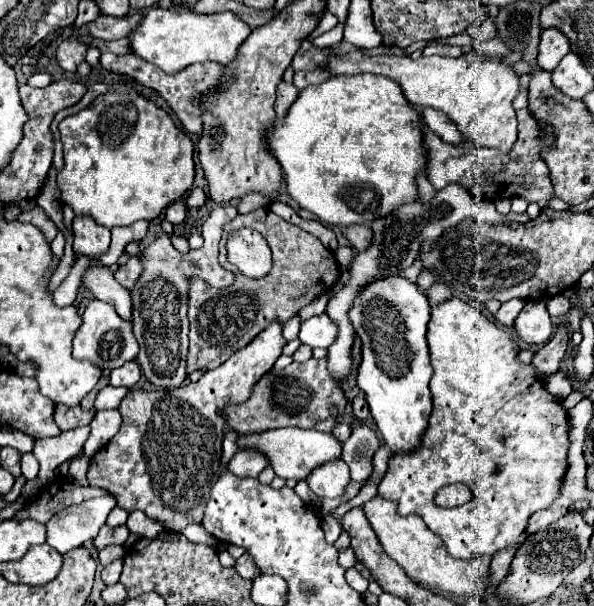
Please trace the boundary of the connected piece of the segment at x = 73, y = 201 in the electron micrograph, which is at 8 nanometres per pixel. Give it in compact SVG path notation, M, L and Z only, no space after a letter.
M126 82L120 84L120 90L118 84L112 84L92 106L64 118L58 124L58 132L64 146L64 166L58 172L62 202L70 206L76 216L92 216L106 228L130 226L136 220L154 220L168 204L184 198L194 184L194 144L190 136L174 124L166 110L138 94Z

